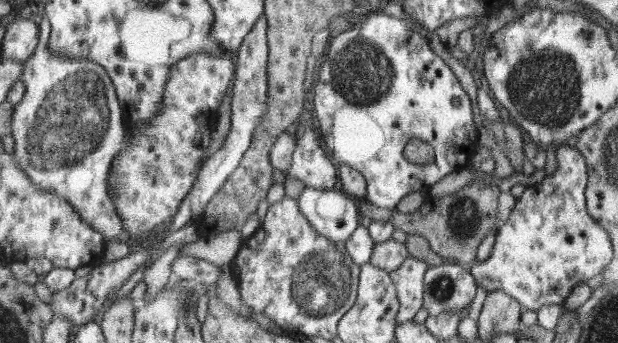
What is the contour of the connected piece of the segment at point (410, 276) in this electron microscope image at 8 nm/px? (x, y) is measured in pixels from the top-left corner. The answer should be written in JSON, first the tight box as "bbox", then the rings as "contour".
{"bbox":[392,257,430,324],"contour":[[[410,257],[392,274],[401,303],[398,324],[412,321],[423,308],[425,275],[430,268],[421,260]]]}

